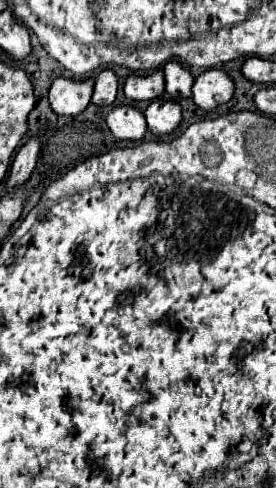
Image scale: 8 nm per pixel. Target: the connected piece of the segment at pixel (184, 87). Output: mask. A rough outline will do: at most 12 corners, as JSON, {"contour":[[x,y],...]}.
{"contour":[[179,62],[163,66],[167,94],[191,96],[193,74]]}

